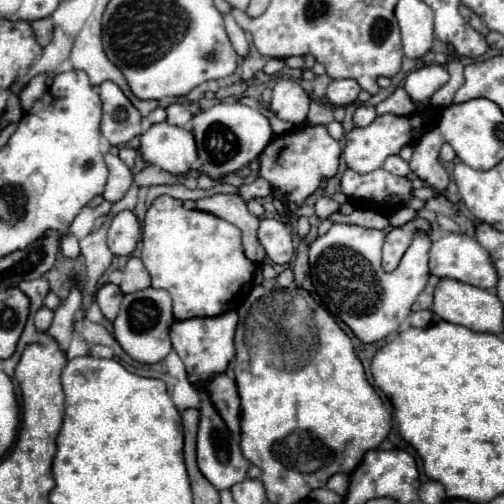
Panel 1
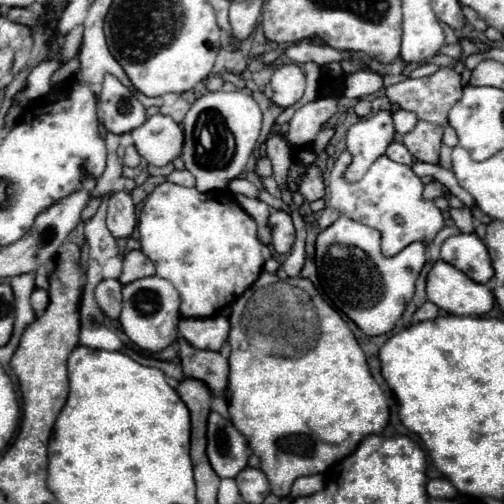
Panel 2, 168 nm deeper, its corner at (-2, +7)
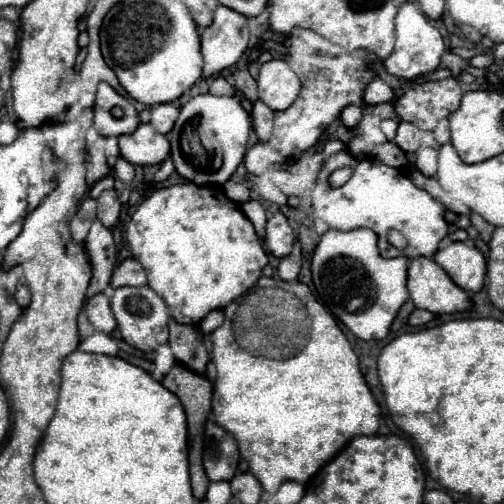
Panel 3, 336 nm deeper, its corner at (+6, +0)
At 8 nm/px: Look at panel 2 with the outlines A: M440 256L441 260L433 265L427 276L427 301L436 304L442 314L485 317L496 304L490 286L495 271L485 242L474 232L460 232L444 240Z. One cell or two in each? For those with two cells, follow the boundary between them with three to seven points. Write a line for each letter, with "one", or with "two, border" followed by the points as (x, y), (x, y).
A: two, border (441, 258), (443, 261), (457, 267), (475, 281), (489, 284)

